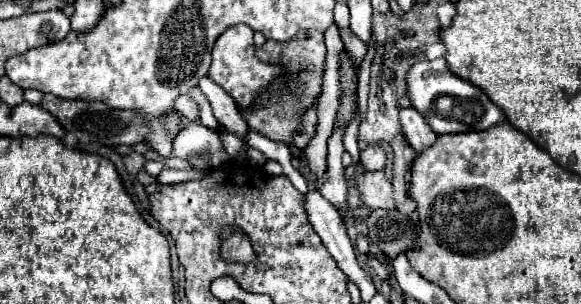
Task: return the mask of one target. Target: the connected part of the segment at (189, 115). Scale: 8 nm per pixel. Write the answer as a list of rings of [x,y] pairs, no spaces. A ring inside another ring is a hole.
[[[180,95],[178,99],[176,99],[176,111],[178,113],[182,113],[186,119],[190,119],[190,121],[198,121],[200,117],[200,109],[198,109],[198,103],[194,101],[194,99],[190,99],[188,95]]]

